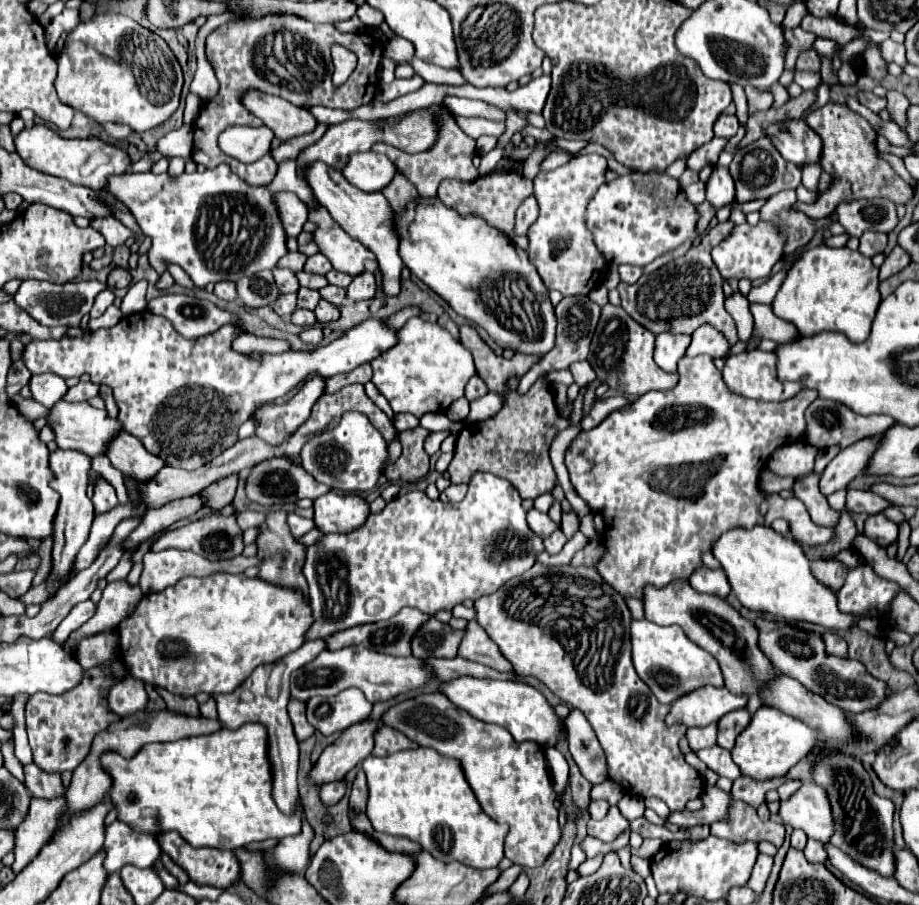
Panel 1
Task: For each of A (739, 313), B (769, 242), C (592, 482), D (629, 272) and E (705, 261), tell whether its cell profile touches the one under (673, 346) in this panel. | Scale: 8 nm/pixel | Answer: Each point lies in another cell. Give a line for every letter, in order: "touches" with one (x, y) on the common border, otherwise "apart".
A: apart
B: apart
C: touches (677, 363)
D: apart
E: touches (673, 333)

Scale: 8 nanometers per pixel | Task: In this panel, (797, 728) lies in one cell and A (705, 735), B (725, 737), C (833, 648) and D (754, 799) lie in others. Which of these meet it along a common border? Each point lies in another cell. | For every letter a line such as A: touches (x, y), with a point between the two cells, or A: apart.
A: apart
B: touches (741, 732)
C: apart
D: touches (761, 780)

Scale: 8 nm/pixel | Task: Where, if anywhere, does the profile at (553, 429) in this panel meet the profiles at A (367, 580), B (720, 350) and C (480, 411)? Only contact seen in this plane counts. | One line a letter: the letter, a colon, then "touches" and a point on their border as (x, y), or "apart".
A: touches (499, 477)
B: apart
C: touches (492, 415)

